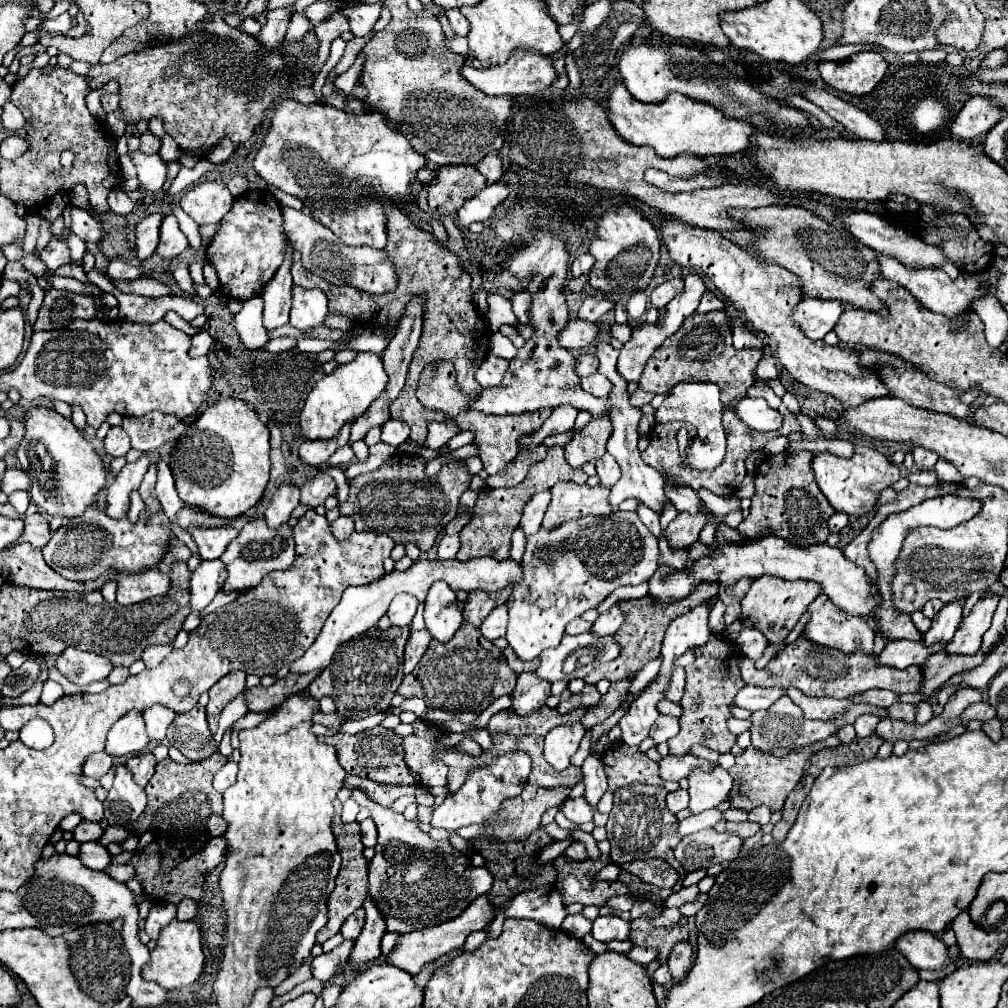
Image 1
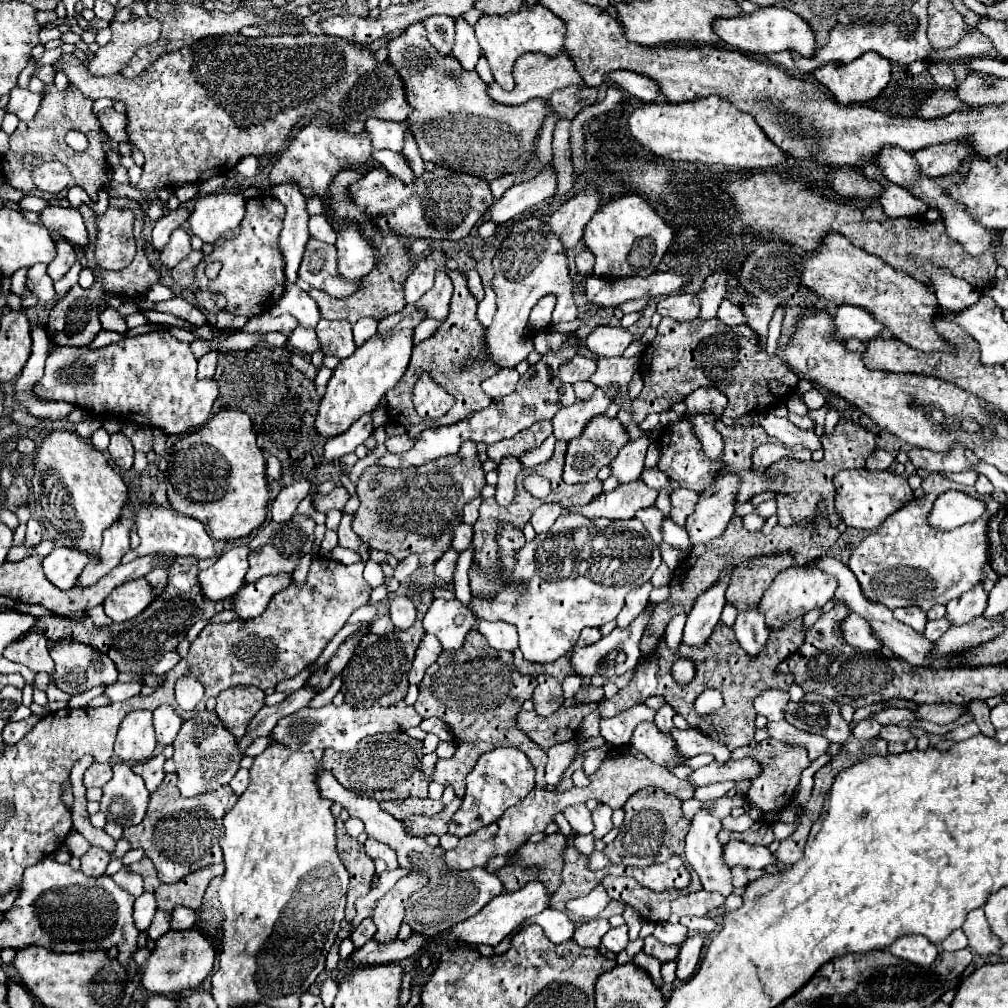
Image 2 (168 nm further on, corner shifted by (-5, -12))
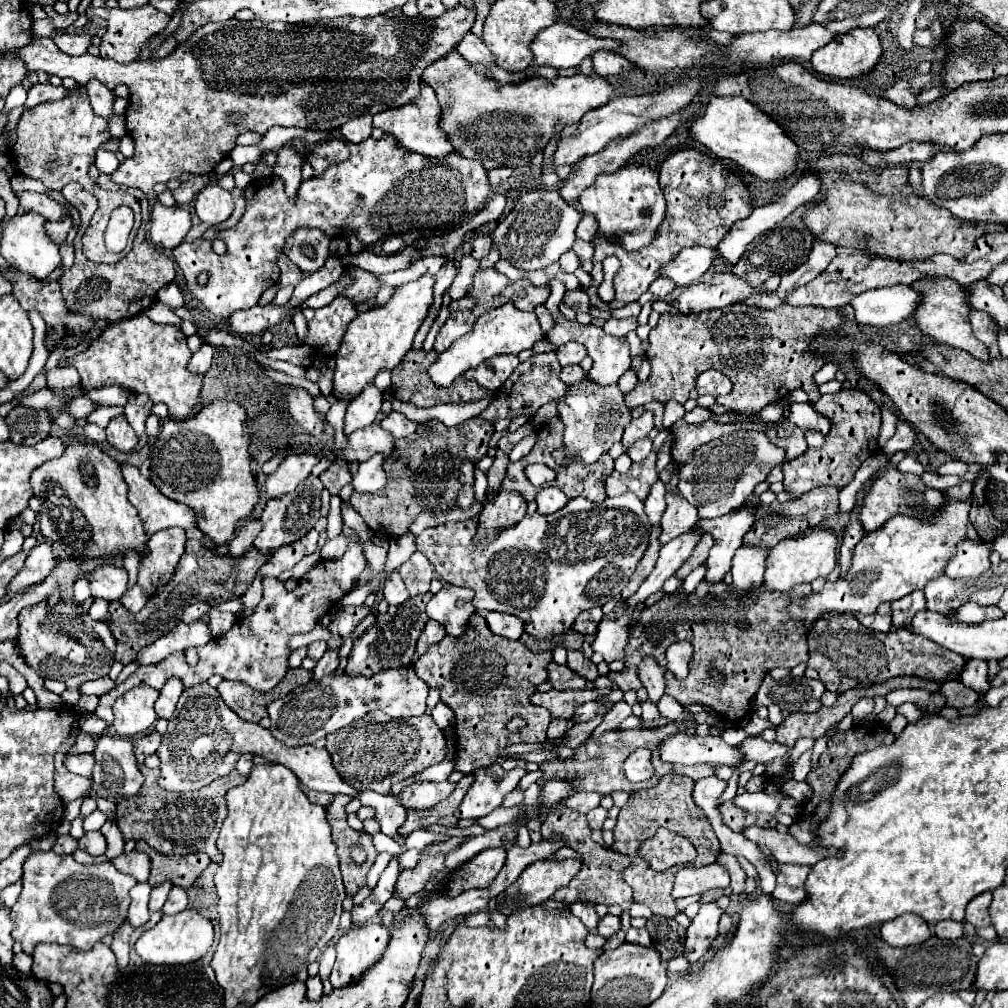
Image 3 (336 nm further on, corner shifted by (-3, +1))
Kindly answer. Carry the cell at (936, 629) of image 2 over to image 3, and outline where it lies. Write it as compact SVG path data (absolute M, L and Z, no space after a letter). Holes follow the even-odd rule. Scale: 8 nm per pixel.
M966 602L962 604L956 612L952 612L950 616L946 614L948 620L956 620L956 622L970 622L970 624L980 624L984 620L994 620L994 618L1002 618L1004 612L998 606L980 606L976 602Z

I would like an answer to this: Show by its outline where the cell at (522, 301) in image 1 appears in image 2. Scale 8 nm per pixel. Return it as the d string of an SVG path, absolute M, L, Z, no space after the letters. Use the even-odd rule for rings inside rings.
M544 295L532 309L528 325L532 331L542 331L552 323L552 311L556 305L556 295Z

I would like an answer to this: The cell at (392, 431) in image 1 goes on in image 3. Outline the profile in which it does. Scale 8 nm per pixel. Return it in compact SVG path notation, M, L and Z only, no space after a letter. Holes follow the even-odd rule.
M390 412L380 422L380 426L384 426L384 430L388 430L394 438L410 438L412 434L416 434L416 428L418 428L418 424L410 422L404 414L398 414L398 412Z

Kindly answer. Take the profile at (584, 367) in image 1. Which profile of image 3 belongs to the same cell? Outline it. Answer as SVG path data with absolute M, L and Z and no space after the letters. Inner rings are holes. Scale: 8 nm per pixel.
M568 342L568 344L564 344L564 346L560 346L560 348L556 350L556 356L558 356L560 366L580 364L580 362L586 358L586 350L584 350L584 346L580 346L578 342Z

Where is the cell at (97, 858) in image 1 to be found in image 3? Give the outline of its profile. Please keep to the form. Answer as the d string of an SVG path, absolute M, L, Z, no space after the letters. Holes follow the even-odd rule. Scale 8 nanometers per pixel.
M86 832L80 840L78 840L80 848L86 850L90 856L100 856L106 852L106 838L102 836L102 832Z

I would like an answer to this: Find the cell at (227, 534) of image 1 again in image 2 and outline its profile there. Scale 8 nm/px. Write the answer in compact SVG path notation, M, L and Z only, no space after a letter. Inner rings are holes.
M140 505L136 511L136 531L138 537L142 539L140 547L134 551L128 551L121 559L120 564L126 564L140 555L150 555L150 553L166 553L166 555L194 555L196 559L208 559L216 555L214 549L214 539L206 533L204 525L198 519L174 513L168 505Z

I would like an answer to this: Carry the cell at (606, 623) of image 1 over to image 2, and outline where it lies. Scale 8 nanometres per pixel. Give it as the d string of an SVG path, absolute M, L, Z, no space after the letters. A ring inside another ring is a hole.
M648 581L648 583L644 583L642 587L636 587L634 591L630 591L630 593L626 595L626 605L624 605L624 609L620 611L620 615L616 617L618 627L626 627L626 623L630 623L632 619L636 619L636 617L642 613L642 609L644 609L646 603L648 603L648 595L650 595L652 589L654 589L654 585L652 585L652 581Z

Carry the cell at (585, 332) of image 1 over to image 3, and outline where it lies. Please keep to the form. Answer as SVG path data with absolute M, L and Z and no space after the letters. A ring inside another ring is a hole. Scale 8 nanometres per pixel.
M610 318L608 322L604 322L602 328L604 328L606 334L610 334L610 336L626 336L630 330L636 330L636 326L638 326L636 318L622 318L622 320Z

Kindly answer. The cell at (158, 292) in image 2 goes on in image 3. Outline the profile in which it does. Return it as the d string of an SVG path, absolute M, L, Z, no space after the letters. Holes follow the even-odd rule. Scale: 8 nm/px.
M170 282L170 284L162 287L157 293L157 299L163 302L166 306L170 306L172 310L184 304L182 292L180 292L180 288L178 288L176 282Z

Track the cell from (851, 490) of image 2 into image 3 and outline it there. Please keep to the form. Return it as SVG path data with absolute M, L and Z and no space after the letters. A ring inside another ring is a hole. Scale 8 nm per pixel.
M892 466L884 468L872 482L870 490L864 494L864 504L860 508L860 524L864 526L866 532L878 530L888 518L896 514L906 514L914 518L930 518L944 502L944 496L940 490L926 488L916 474L904 474Z

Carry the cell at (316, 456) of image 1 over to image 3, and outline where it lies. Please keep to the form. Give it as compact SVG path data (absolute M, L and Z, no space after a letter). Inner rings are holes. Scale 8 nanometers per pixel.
M370 384L366 390L362 390L362 394L356 400L348 404L346 420L344 420L344 434L348 436L354 430L370 426L376 414L380 412L380 406L382 406L382 392L374 384Z

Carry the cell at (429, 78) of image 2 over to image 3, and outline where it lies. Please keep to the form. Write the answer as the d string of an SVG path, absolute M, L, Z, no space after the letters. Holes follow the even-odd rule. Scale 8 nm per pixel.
M452 50L444 58L436 60L434 64L430 64L422 74L422 82L428 82L428 86L432 86L438 96L440 110L442 110L440 130L444 130L448 134L448 140L452 142L454 152L464 158L480 160L486 170L500 168L500 166L522 168L522 166L530 164L532 156L536 152L540 152L552 138L556 122L562 122L562 124L580 122L580 118L588 110L604 106L606 102L610 102L616 96L614 88L598 74L592 74L592 76L576 74L570 78L558 76L554 80L536 76L536 78L530 78L530 80L518 82L518 84L498 84L496 80L480 76L478 70L468 60L464 60L456 50Z

